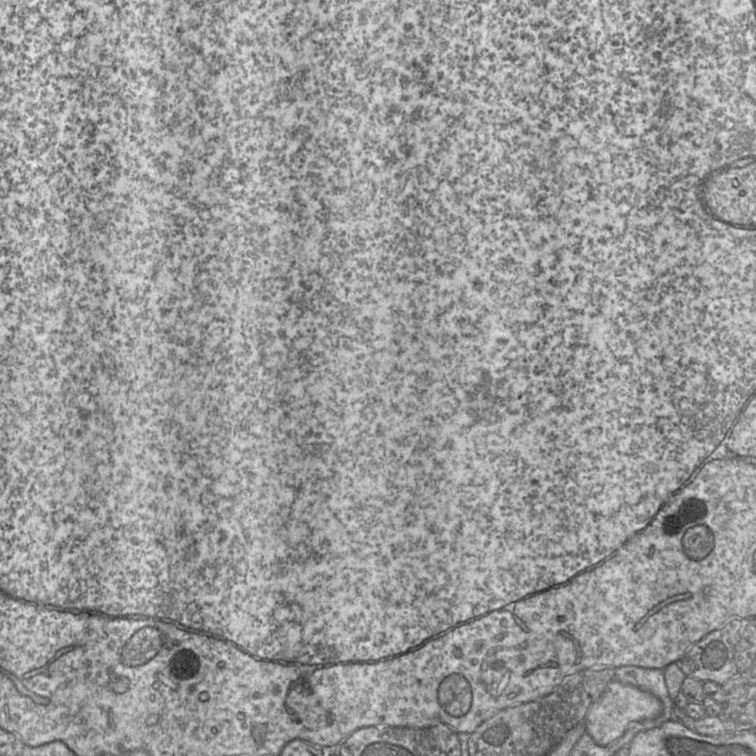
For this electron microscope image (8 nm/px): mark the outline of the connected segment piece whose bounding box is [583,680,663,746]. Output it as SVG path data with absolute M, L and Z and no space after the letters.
M618 680L608 683L603 694L591 704L584 718L586 732L601 746L621 738L633 722L655 717L662 712L662 702L653 694Z

